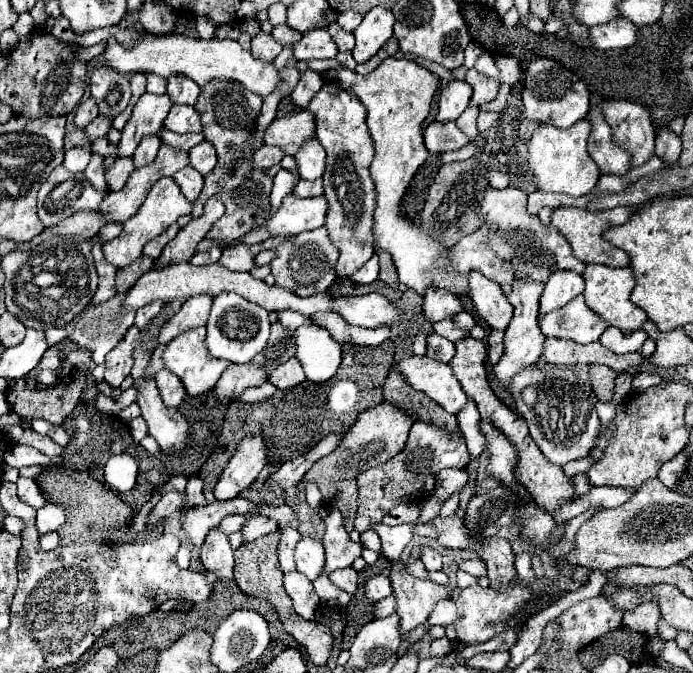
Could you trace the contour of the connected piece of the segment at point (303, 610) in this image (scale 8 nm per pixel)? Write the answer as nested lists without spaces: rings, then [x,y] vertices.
[[[291,571],[283,575],[283,585],[287,595],[293,601],[295,611],[303,617],[303,619],[313,619],[315,609],[319,605],[319,599],[311,587],[311,581],[305,579],[305,575],[301,575],[299,571]]]

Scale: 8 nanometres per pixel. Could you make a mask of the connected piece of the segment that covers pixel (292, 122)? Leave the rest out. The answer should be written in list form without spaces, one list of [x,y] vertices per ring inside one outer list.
[[[299,111],[291,117],[277,117],[265,129],[265,145],[279,147],[285,155],[297,153],[301,143],[315,135],[315,117],[309,111]]]

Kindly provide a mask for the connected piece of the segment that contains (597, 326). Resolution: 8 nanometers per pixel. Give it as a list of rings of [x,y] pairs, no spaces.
[[[577,295],[565,305],[565,309],[557,309],[541,317],[539,327],[547,337],[571,339],[577,343],[593,343],[599,341],[601,333],[609,325],[585,305],[583,295]]]

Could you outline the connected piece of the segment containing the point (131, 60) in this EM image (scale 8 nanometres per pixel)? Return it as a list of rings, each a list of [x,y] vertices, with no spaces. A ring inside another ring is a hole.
[[[145,33],[143,39],[133,49],[125,49],[111,37],[107,41],[103,59],[109,67],[113,67],[119,73],[149,73],[151,71],[159,77],[185,75],[185,77],[191,77],[199,87],[203,87],[211,79],[233,79],[261,97],[269,95],[279,85],[279,75],[273,63],[255,59],[251,51],[241,49],[241,45],[231,39],[221,39],[221,41],[207,39],[205,41],[205,39],[191,39],[191,37],[177,35],[177,33],[163,35],[163,37]]]

